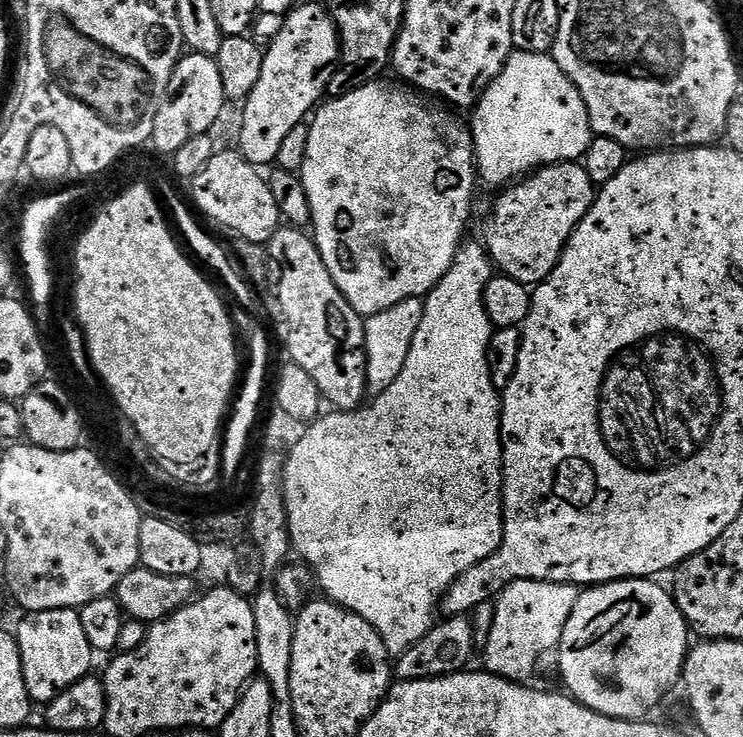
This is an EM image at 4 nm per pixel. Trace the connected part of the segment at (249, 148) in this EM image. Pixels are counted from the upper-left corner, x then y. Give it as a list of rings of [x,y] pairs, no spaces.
[[[308,2],[301,3],[298,8],[293,8],[284,17],[281,32],[267,45],[264,54],[264,69],[262,78],[258,78],[258,86],[254,86],[248,99],[243,101],[244,117],[240,120],[238,151],[254,165],[275,165],[282,141],[290,135],[290,130],[294,130],[294,126],[305,123],[313,109],[325,99],[328,83],[336,75],[339,64],[340,33],[331,11],[327,7],[324,9],[320,4],[308,4]]]

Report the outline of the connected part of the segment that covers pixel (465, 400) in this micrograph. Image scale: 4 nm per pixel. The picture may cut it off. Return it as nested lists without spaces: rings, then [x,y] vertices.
[[[461,243],[458,254],[454,258],[454,262],[450,266],[450,270],[446,270],[446,274],[442,278],[442,282],[438,282],[438,286],[434,286],[434,290],[423,297],[424,313],[422,314],[422,323],[418,325],[418,334],[414,334],[414,342],[410,346],[410,354],[406,357],[406,366],[402,366],[402,374],[398,374],[398,378],[394,378],[394,386],[390,386],[382,395],[375,397],[367,406],[361,407],[355,412],[347,414],[339,411],[329,411],[327,414],[321,415],[319,418],[311,421],[307,425],[304,433],[301,434],[301,440],[297,445],[287,449],[286,459],[283,461],[284,470],[284,505],[286,506],[286,514],[288,515],[288,539],[291,547],[294,549],[301,561],[306,562],[308,568],[315,575],[315,583],[324,587],[323,595],[327,599],[333,600],[335,604],[342,605],[346,610],[350,610],[354,614],[358,614],[362,618],[366,618],[366,622],[370,622],[370,626],[374,626],[374,630],[378,630],[378,634],[386,642],[389,652],[393,657],[402,655],[410,646],[414,646],[414,642],[418,642],[432,628],[434,617],[432,615],[438,612],[442,604],[442,597],[448,591],[459,576],[466,574],[466,570],[470,570],[470,566],[478,566],[478,562],[482,562],[486,558],[490,558],[497,550],[504,537],[504,451],[502,450],[502,442],[500,441],[500,405],[502,403],[501,393],[494,386],[494,382],[490,378],[490,366],[488,365],[488,347],[490,346],[490,338],[494,331],[490,318],[484,309],[484,291],[486,286],[492,281],[494,275],[494,265],[491,256],[488,255],[483,243],[468,244]]]

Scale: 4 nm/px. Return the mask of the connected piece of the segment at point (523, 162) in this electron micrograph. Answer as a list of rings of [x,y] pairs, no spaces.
[[[513,51],[498,78],[480,95],[472,114],[476,170],[479,179],[495,190],[538,168],[579,161],[594,135],[582,94],[547,52]]]

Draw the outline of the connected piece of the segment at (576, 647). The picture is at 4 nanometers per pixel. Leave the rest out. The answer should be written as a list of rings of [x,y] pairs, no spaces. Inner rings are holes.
[[[641,578],[588,586],[581,591],[578,602],[574,602],[574,614],[570,614],[560,639],[560,672],[564,675],[563,687],[590,710],[619,720],[644,720],[647,712],[658,707],[660,699],[681,683],[690,629],[669,589],[667,592],[656,583],[660,582]]]

